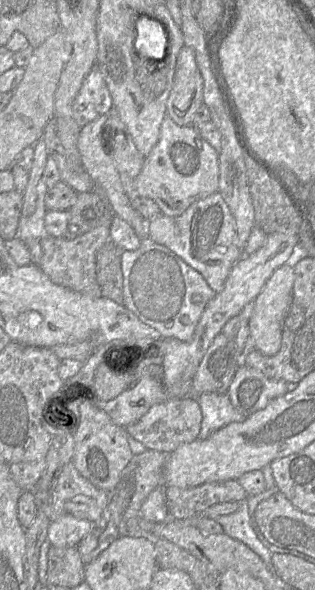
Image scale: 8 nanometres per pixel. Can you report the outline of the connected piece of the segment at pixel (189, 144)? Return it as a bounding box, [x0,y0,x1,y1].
[134,116,219,215]

